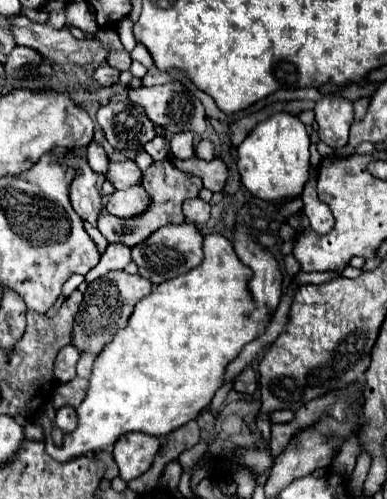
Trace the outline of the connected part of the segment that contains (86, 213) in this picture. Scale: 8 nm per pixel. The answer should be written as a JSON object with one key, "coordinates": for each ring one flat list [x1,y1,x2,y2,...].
{"coordinates":[[69,153,69,155,61,155,61,159,77,159,77,167,79,173,75,175,71,187,69,187,69,197,71,197,71,205,77,211,77,215,89,223,97,223,97,217,101,213,101,185,105,181,105,177,101,173,95,173,87,159,77,155,77,153]]}

